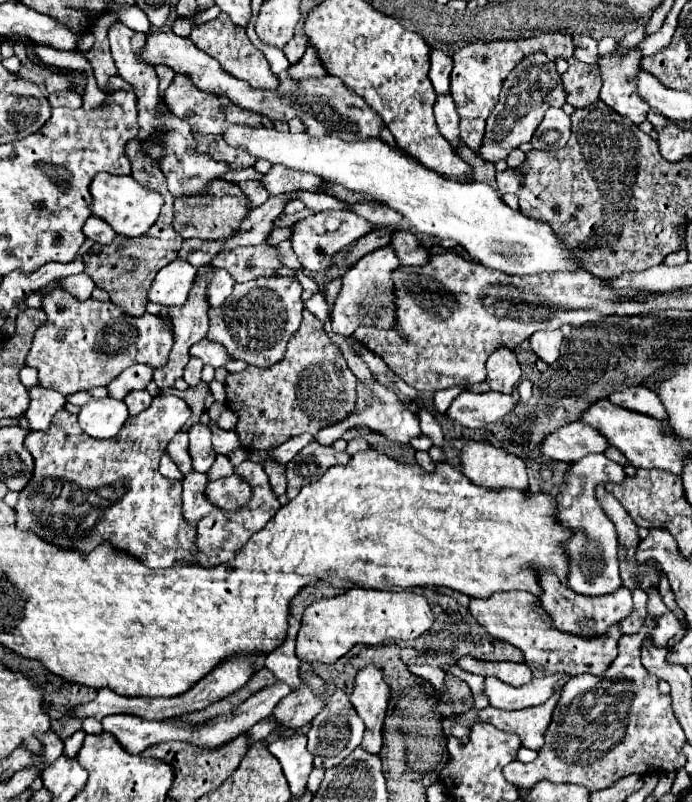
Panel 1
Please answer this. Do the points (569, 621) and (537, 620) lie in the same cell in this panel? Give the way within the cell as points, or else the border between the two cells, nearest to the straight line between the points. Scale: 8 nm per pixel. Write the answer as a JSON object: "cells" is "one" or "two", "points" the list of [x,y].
{"cells":"two","points":[[538,596],[544,612],[553,618],[553,625],[561,631],[582,636],[597,636],[603,634],[612,624],[620,623]]}

